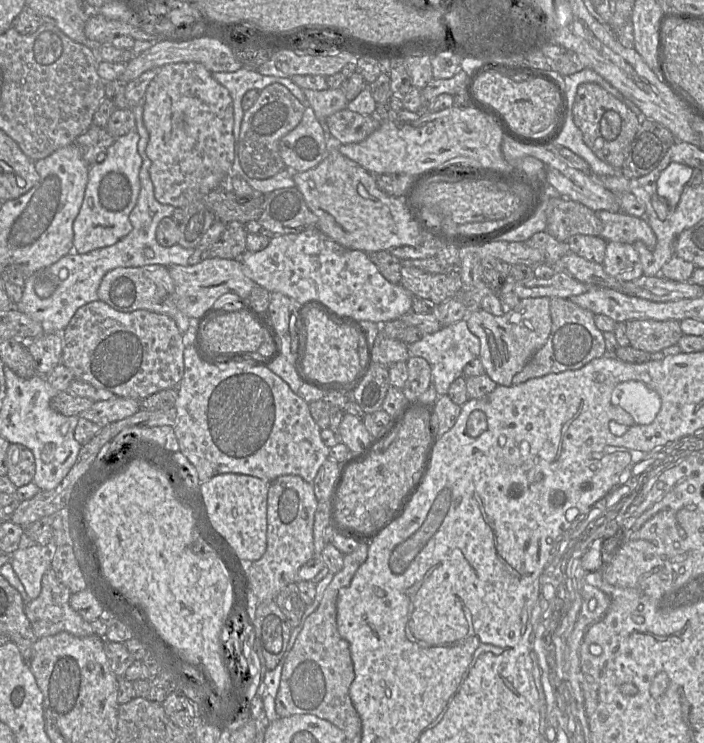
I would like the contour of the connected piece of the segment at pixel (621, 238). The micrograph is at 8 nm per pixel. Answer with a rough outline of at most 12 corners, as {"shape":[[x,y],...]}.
{"shape":[[595,211],[607,242],[643,242],[657,238],[645,218],[624,212]]}

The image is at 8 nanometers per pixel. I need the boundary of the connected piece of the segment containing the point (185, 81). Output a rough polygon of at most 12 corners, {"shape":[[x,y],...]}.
{"shape":[[162,66],[143,121],[155,199],[180,209],[234,161],[229,91]]}

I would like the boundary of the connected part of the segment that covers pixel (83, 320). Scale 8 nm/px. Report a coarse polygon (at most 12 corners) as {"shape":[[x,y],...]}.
{"shape":[[97,300],[61,336],[74,379],[142,401],[177,388],[186,336]]}

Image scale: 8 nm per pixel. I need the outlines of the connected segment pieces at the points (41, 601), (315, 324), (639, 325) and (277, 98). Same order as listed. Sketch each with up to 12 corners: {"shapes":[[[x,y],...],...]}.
{"shapes":[[[49,569],[25,604],[36,638],[94,635],[70,605],[71,591]],[[322,311],[304,314],[303,369],[321,384],[349,386],[359,334]],[[630,320],[630,346],[650,353],[677,345],[677,320]],[[280,83],[244,113],[239,160],[249,178],[287,168],[279,143],[303,104]]]}

